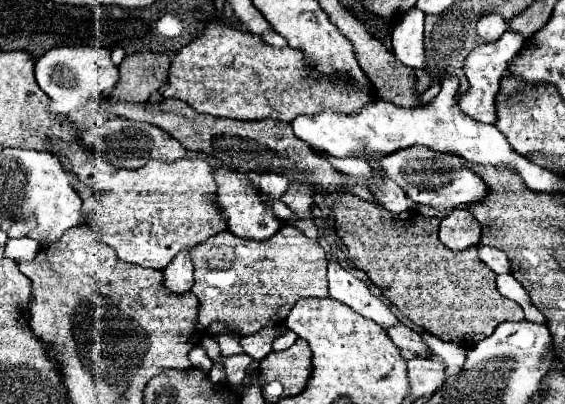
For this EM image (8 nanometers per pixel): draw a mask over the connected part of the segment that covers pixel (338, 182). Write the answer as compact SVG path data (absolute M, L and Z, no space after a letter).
M164 98L158 104L124 104L124 102L106 102L106 110L122 116L122 118L130 118L136 122L146 122L146 124L154 124L162 130L166 130L172 138L176 138L188 152L198 152L198 154L208 154L214 160L226 162L230 168L240 170L244 174L264 174L264 172L272 172L272 174L282 174L288 178L288 182L304 182L308 186L314 188L314 192L326 192L326 204L334 208L334 226L336 226L336 234L340 236L340 240L344 242L344 246L348 248L348 256L354 262L354 266L358 270L364 270L374 286L382 292L384 298L390 300L390 304L394 304L412 324L416 324L418 328L446 340L446 342L454 342L466 350L470 350L476 342L488 338L494 328L506 320L522 320L524 312L522 308L504 298L498 288L496 288L496 274L478 258L478 246L470 246L468 250L450 250L446 248L440 238L438 238L438 228L442 218L446 218L446 212L440 212L438 216L426 218L422 214L418 214L416 210L406 210L400 216L392 214L390 210L386 210L384 206L370 202L370 200L362 200L358 196L354 196L348 188L350 176L338 172L336 168L332 168L332 164L324 158L318 156L318 152L314 152L304 140L298 140L294 136L294 130L290 128L290 122L280 122L280 120L252 120L252 122L238 122L232 118L216 118L210 114L200 114L194 108L190 108L186 102L182 100L174 100L174 98Z

